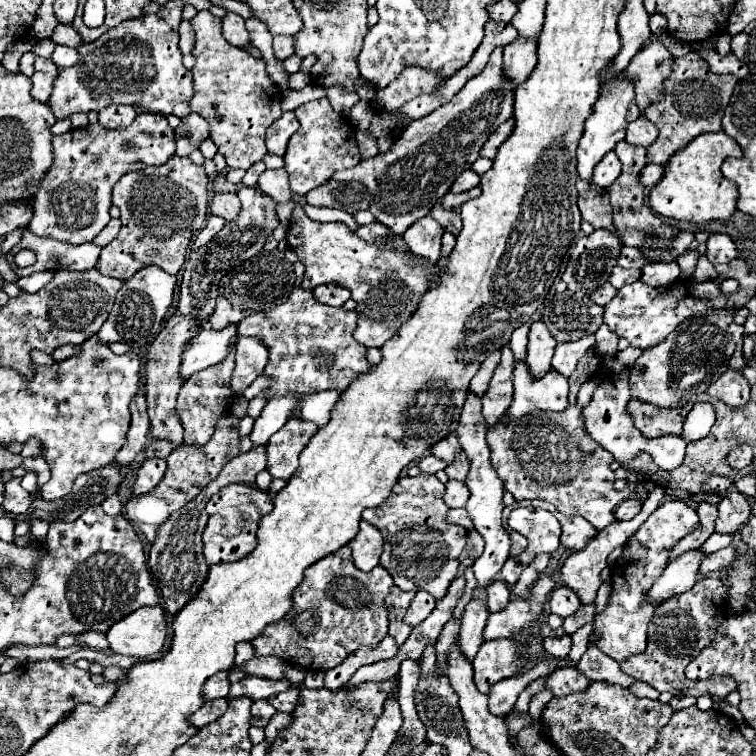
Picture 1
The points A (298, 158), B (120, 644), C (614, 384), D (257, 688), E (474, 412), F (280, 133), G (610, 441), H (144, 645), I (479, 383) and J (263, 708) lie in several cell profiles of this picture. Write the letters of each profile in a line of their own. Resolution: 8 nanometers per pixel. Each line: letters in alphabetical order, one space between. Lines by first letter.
A
B H
C G
D
E
F
I
J

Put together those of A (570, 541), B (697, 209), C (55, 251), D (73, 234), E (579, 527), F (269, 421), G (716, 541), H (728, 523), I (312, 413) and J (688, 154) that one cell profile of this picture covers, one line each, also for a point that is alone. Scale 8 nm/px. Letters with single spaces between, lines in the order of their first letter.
A E
B J
C
D
F I
G
H

